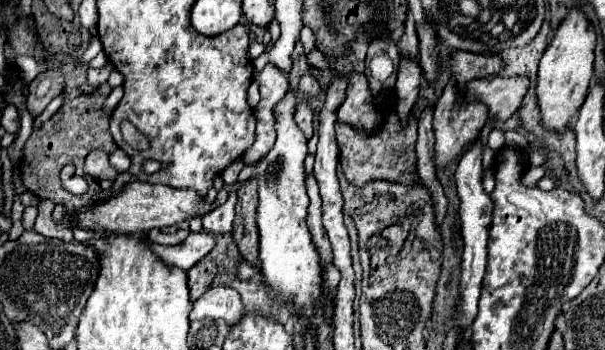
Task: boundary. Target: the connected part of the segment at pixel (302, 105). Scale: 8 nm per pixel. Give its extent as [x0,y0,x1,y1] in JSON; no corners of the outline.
[296,100,312,138]

